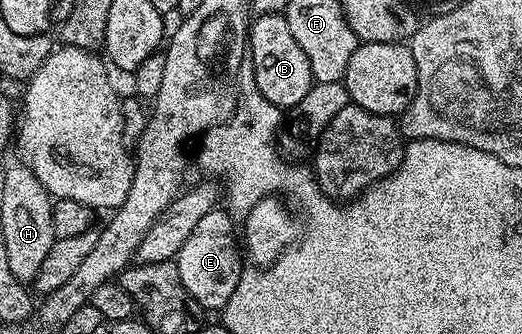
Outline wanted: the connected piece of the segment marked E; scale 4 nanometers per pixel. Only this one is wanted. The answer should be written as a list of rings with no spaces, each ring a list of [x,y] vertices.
[[[226,209],[210,210],[205,216],[201,216],[200,221],[193,228],[192,235],[185,240],[181,252],[175,259],[186,291],[197,300],[199,306],[209,312],[220,311],[229,302],[243,271],[241,250],[240,247],[238,250],[235,242],[237,230],[236,227],[234,230],[232,221],[234,219]]]

